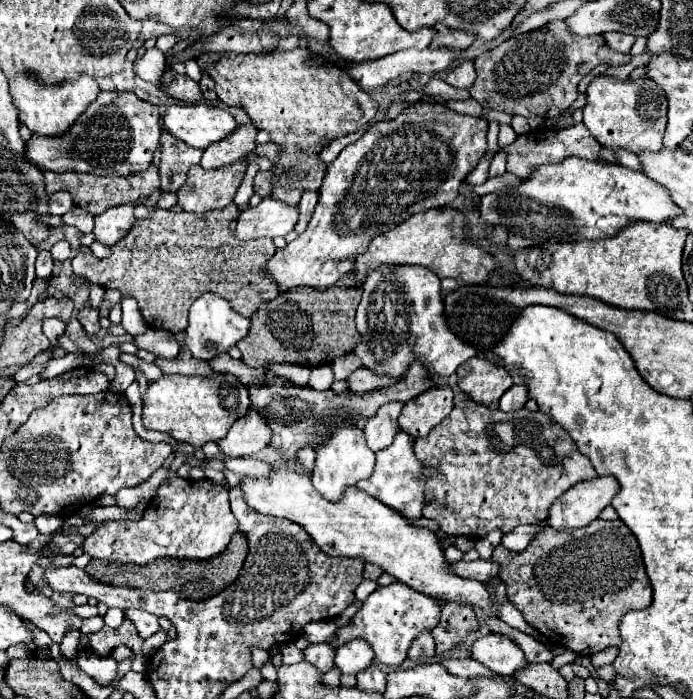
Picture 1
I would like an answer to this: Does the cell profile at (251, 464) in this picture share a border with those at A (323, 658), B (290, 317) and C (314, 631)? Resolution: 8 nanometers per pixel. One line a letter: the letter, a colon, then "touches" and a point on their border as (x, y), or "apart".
A: apart
B: apart
C: apart

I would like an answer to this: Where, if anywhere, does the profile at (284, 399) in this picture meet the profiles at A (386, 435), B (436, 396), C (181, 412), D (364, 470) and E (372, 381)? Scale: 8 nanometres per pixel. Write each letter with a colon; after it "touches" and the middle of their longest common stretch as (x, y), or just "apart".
A: touches (383, 404)
B: touches (418, 393)
C: touches (248, 396)
D: touches (332, 434)
E: touches (371, 389)

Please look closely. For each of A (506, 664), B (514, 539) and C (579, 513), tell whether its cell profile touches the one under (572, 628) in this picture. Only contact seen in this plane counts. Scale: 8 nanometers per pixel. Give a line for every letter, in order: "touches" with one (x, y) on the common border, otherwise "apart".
A: apart
B: touches (527, 544)
C: touches (574, 527)

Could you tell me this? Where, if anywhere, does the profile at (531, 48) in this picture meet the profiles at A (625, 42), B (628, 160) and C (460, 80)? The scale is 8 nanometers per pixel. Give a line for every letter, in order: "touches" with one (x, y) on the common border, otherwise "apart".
A: touches (611, 47)
B: apart
C: touches (475, 73)

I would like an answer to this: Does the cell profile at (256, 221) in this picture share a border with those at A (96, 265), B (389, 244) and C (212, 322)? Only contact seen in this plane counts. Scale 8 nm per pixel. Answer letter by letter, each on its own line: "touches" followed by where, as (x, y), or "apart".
A: touches (249, 240)
B: apart
C: apart

